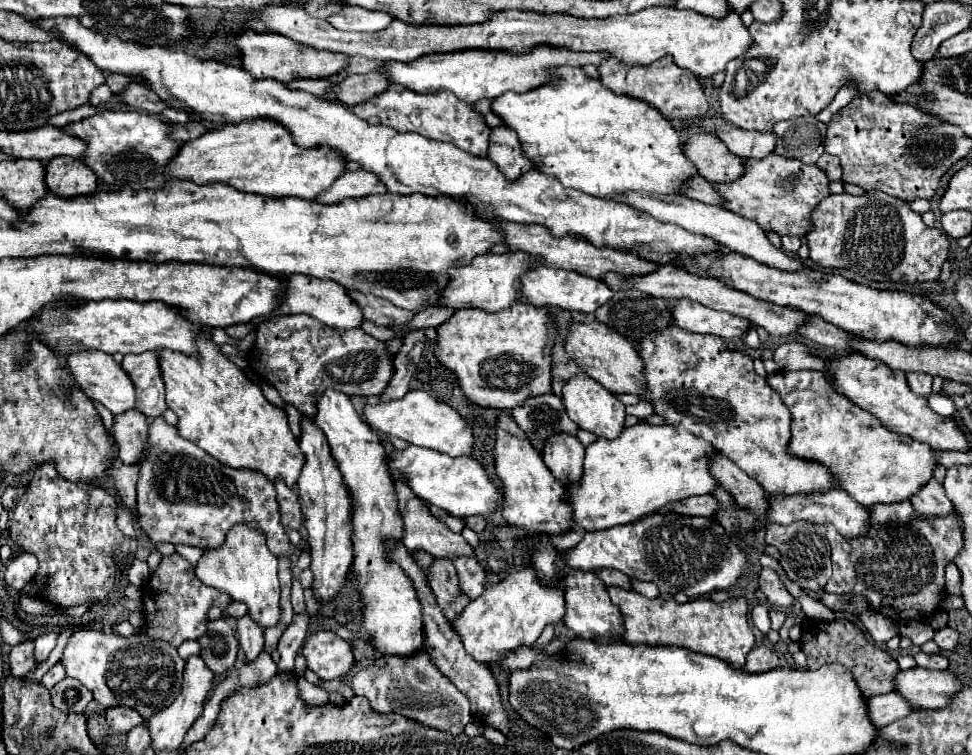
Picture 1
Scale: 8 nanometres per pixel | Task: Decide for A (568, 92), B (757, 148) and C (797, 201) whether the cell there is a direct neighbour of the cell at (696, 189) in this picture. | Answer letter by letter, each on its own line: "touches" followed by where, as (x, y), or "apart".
A: touches (684, 180)
B: apart
C: touches (718, 193)

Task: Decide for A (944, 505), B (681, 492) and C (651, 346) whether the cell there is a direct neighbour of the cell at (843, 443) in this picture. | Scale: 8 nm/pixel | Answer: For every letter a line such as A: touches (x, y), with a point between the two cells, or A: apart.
A: touches (921, 486)
B: apart
C: touches (790, 435)

